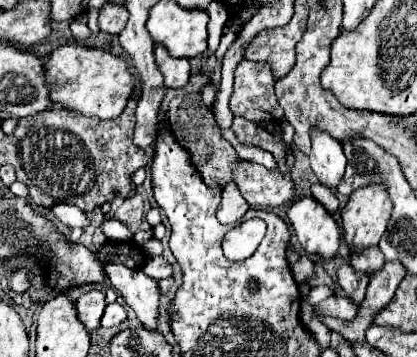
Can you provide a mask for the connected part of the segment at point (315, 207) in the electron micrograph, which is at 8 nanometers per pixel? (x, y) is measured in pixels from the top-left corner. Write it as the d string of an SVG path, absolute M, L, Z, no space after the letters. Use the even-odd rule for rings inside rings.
M311 196L301 200L297 198L287 208L287 222L295 230L295 236L305 254L319 256L323 260L337 256L341 244L339 226L317 200Z

